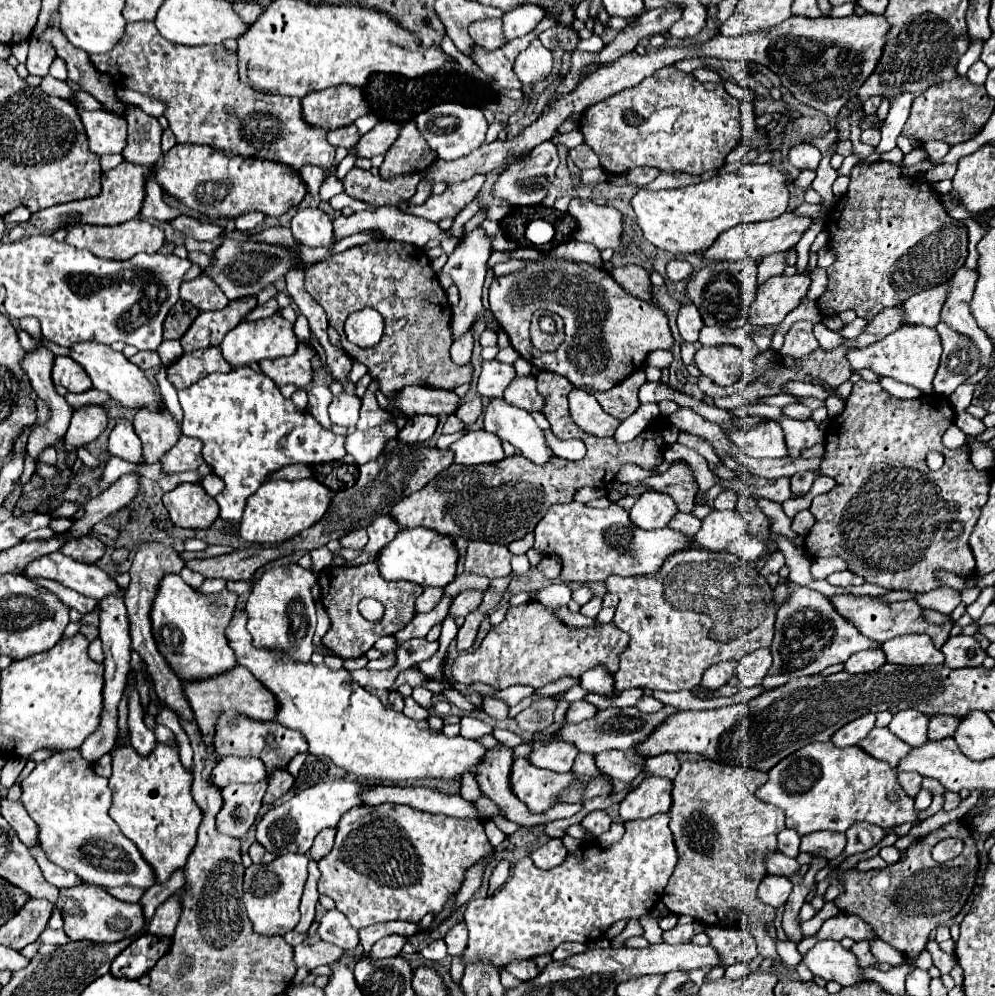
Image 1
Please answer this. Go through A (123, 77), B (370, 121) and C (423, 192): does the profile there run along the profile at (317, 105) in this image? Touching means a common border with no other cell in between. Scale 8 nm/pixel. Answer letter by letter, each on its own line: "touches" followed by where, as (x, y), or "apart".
A: touches (308, 121)
B: touches (360, 117)
C: apart

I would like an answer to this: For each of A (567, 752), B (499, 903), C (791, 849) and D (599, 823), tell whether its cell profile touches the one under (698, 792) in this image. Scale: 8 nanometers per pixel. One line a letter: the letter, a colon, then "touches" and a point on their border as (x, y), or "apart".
A: apart
B: touches (677, 854)
C: touches (776, 837)
D: apart

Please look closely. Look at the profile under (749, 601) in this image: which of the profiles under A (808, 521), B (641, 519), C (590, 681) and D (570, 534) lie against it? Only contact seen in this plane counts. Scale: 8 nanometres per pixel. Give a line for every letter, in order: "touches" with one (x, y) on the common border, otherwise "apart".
A: apart
B: apart
C: touches (614, 684)
D: touches (652, 573)

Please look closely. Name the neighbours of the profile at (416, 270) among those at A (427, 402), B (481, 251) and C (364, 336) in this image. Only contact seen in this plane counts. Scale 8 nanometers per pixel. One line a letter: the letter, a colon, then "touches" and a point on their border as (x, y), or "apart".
A: touches (415, 385)
B: touches (449, 325)
C: touches (382, 329)

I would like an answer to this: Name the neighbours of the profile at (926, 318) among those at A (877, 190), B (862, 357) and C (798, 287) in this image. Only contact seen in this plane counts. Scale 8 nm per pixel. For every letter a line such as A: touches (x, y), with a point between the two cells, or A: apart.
A: touches (925, 289)
B: touches (920, 324)
C: apart

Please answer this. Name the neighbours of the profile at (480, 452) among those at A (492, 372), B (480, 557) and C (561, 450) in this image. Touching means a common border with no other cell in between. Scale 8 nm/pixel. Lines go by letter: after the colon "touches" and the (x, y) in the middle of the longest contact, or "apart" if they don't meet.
A: apart
B: apart
C: apart

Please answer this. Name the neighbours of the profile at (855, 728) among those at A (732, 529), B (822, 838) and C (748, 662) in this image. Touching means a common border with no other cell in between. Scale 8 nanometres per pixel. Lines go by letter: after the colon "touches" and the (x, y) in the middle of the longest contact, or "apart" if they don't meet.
A: apart
B: apart
C: apart

